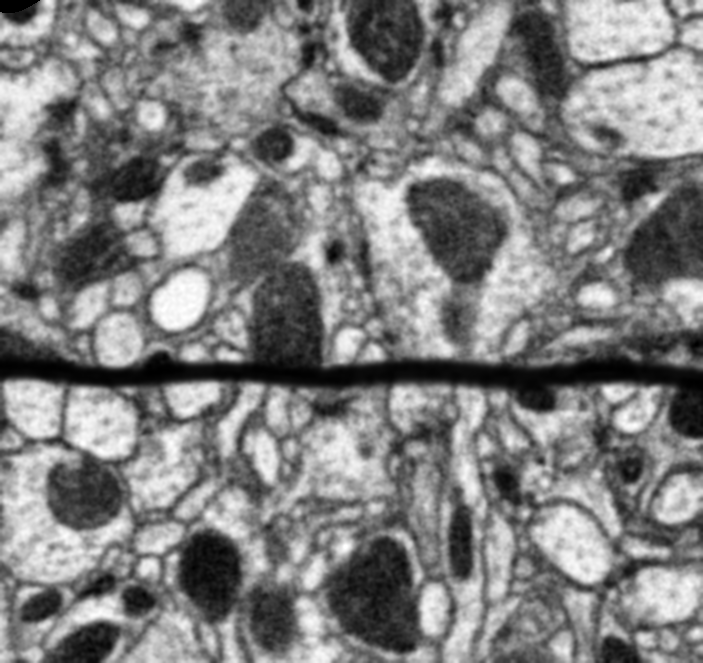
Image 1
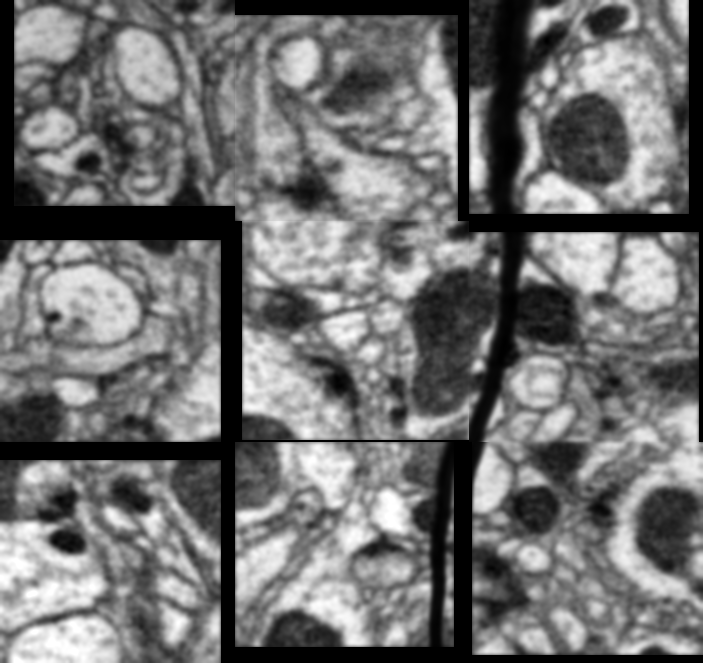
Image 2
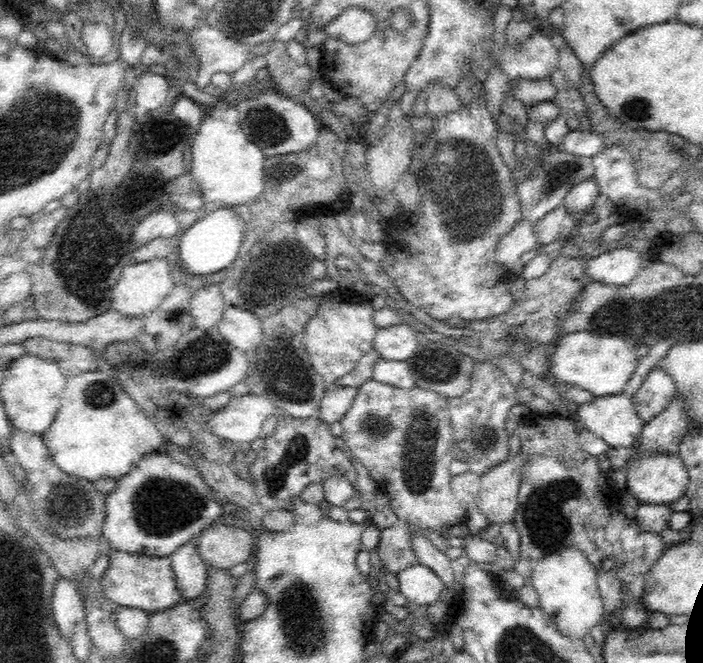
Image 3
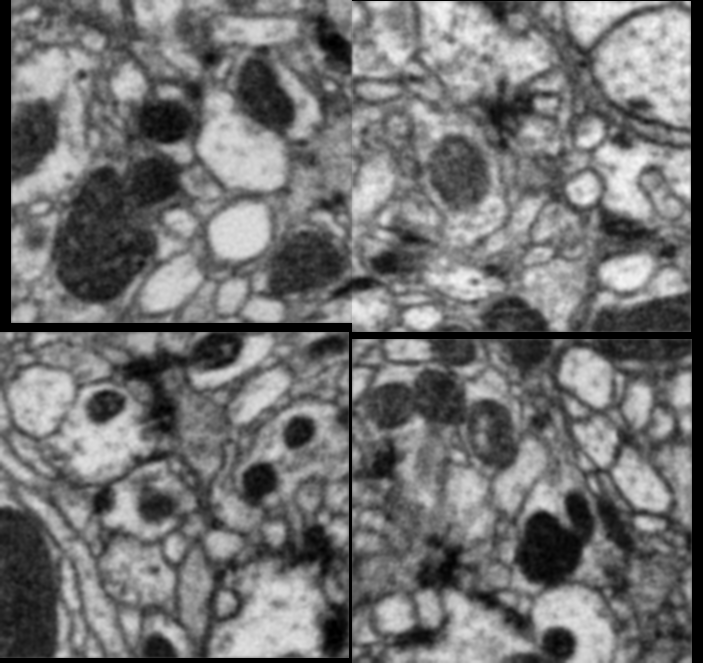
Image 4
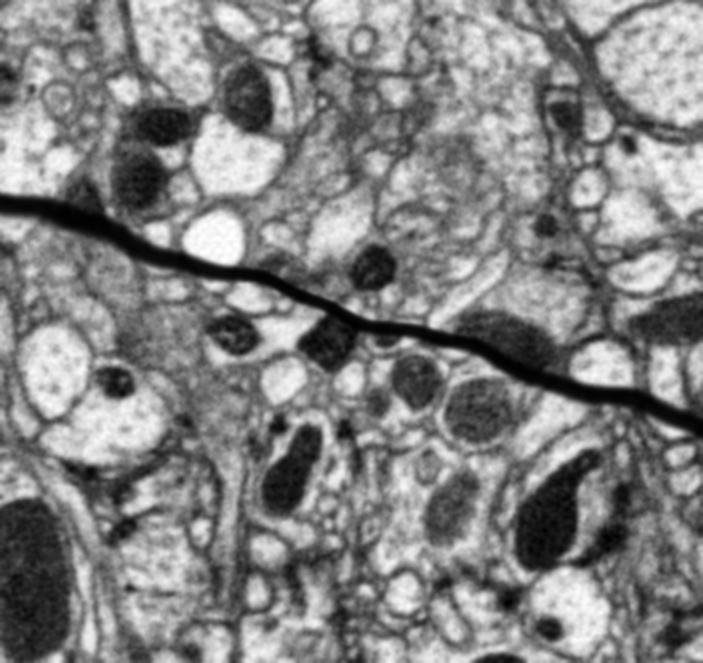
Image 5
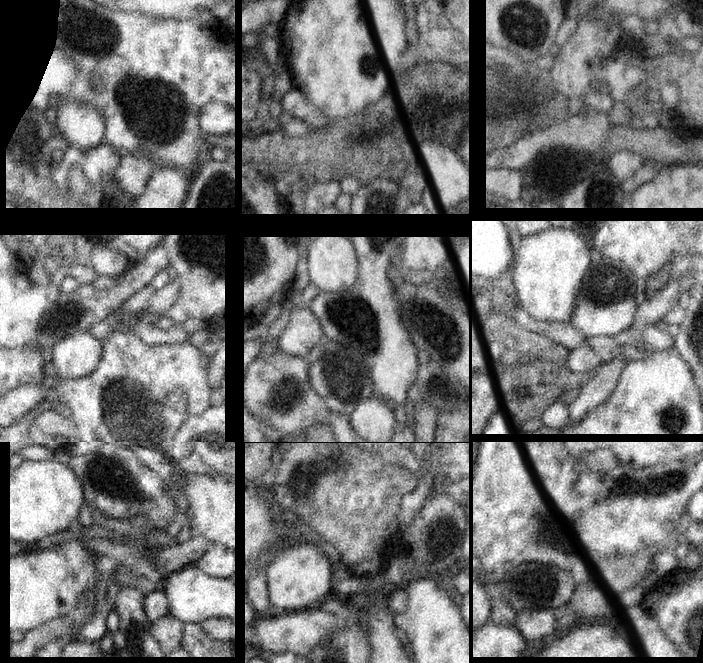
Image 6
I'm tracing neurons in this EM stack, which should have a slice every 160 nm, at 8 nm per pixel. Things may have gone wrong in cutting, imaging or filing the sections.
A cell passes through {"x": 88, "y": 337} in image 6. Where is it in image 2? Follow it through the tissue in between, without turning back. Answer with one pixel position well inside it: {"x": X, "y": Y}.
{"x": 297, "y": 62}

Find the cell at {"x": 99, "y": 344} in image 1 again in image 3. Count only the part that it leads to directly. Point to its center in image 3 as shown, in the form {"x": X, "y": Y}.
{"x": 143, "y": 286}

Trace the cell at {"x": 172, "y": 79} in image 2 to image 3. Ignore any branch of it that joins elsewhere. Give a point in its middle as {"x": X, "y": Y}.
{"x": 566, "y": 586}

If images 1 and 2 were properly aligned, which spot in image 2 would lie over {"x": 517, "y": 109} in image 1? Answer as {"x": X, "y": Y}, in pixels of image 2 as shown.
{"x": 168, "y": 589}

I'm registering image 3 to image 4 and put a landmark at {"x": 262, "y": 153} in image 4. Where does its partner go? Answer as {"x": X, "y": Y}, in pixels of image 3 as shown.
{"x": 252, "y": 160}

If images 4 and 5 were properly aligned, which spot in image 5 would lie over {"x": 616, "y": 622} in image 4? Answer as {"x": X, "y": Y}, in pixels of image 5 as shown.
{"x": 608, "y": 599}

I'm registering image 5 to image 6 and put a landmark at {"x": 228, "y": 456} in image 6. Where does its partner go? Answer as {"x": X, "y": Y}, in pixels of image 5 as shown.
{"x": 504, "y": 405}

